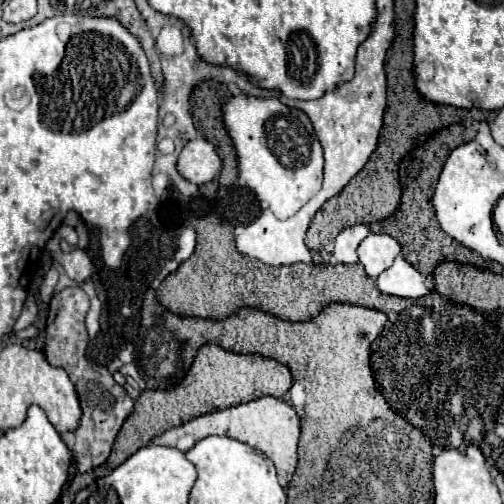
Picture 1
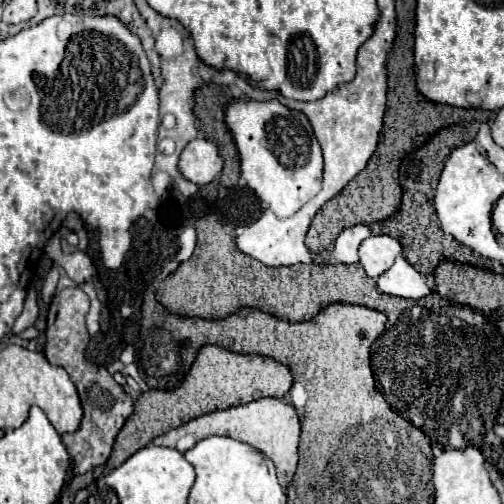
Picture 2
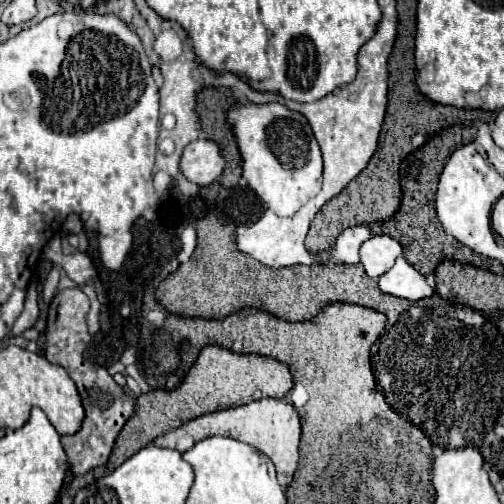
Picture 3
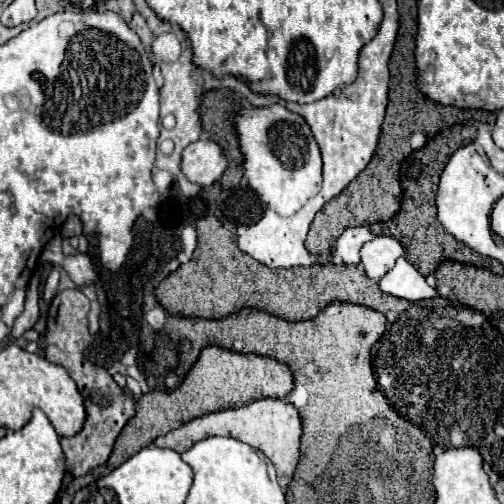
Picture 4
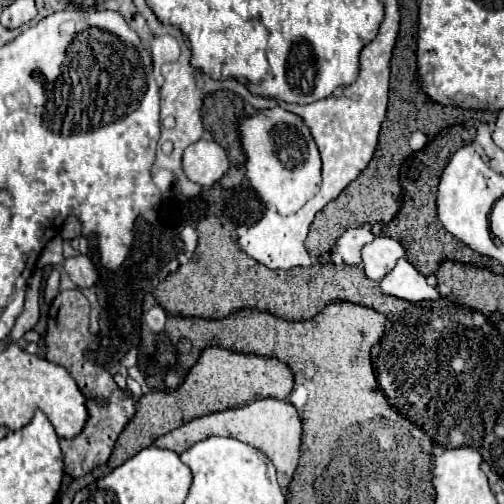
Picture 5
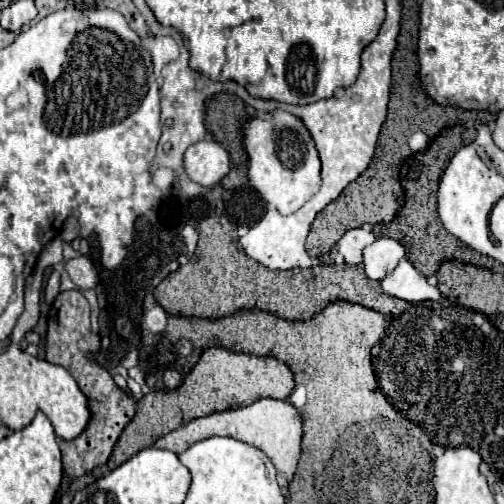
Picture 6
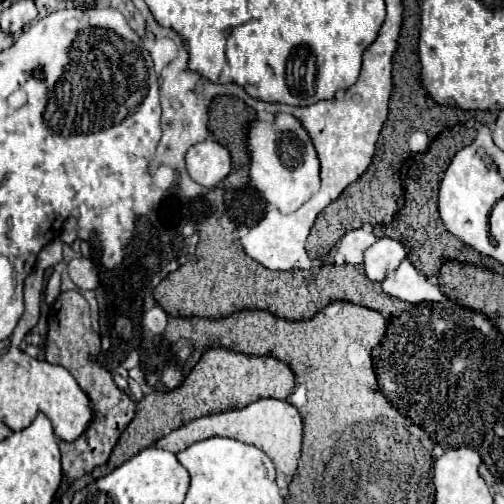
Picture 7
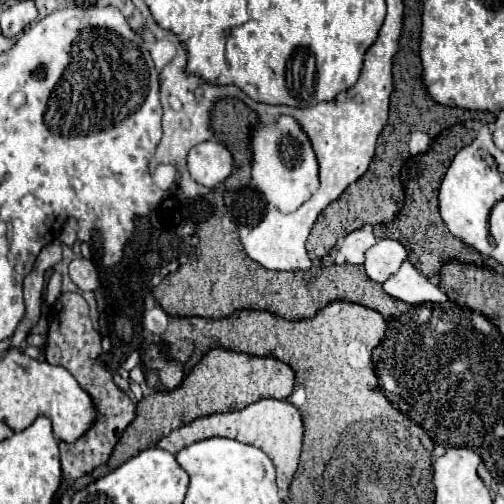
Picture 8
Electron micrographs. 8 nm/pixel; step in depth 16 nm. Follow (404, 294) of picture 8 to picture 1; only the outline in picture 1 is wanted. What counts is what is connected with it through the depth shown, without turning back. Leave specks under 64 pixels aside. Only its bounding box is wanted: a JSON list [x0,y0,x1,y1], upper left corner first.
[376,256,428,298]

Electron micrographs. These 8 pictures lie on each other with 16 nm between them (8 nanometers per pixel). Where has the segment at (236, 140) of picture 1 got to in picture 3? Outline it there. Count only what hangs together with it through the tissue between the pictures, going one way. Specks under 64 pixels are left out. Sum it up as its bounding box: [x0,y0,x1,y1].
[228,102,322,216]

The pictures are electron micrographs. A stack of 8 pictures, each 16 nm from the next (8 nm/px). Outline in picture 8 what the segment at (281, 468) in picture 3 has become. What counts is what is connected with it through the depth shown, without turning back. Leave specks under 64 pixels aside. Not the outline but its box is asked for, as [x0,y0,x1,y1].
[156,398,302,498]

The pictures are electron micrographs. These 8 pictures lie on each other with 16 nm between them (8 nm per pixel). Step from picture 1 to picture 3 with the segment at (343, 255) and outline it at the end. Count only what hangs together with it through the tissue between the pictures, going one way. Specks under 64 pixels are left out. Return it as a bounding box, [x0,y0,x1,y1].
[334,224,372,264]

